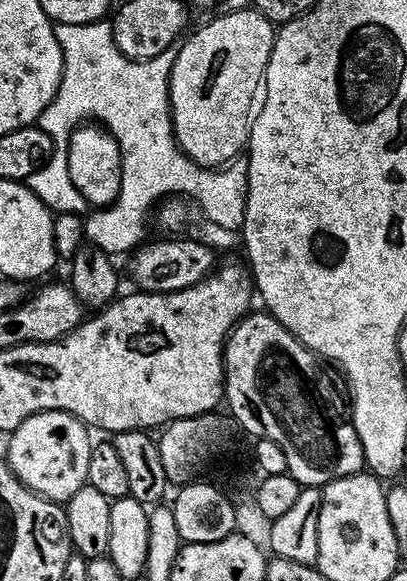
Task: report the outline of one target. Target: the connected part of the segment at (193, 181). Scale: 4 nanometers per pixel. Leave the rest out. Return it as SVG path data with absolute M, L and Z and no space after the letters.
M111 22L55 24L58 45L64 51L64 68L62 81L54 101L46 105L40 115L38 126L52 139L52 155L47 165L26 180L31 191L45 203L53 213L69 210L68 195L73 194L72 182L68 176L68 139L75 127L85 121L95 121L103 125L118 141L120 160L122 161L122 185L120 192L111 207L96 209L86 219L86 239L91 246L102 249L108 255L127 256L133 249L145 242L144 226L148 223L148 210L169 197L183 197L191 201L216 227L224 231L239 232L244 225L244 206L248 200L248 161L237 157L223 169L201 167L178 145L176 134L172 128L172 110L168 96L170 73L174 69L174 61L180 52L179 46L167 47L158 57L150 57L146 61L128 59L114 45Z

